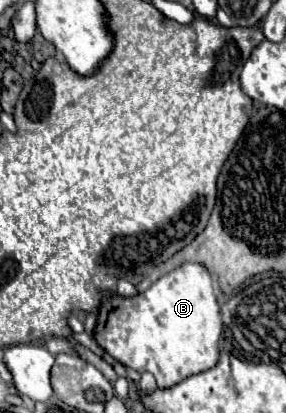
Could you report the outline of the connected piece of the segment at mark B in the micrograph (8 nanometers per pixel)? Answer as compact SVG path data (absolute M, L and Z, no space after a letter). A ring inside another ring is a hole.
M187 262L133 298L119 294L105 298L99 306L93 338L123 366L137 372L151 372L159 388L171 388L219 362L221 330L223 324L211 274L205 266Z

